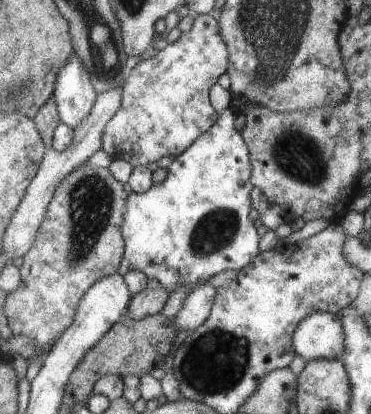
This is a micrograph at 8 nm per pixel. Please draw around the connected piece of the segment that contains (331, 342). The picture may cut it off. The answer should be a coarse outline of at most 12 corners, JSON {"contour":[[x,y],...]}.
{"contour":[[328,312],[310,313],[293,333],[304,360],[342,357],[345,330]]}

